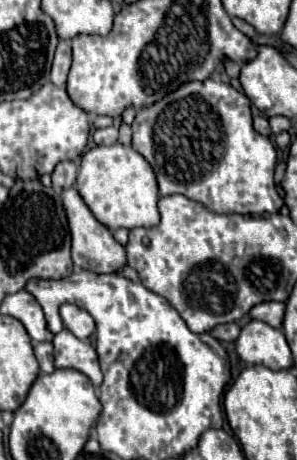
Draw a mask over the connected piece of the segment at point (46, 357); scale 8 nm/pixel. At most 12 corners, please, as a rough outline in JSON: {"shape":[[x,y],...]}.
{"shape":[[35,341],[41,373],[53,373],[53,345]]}

